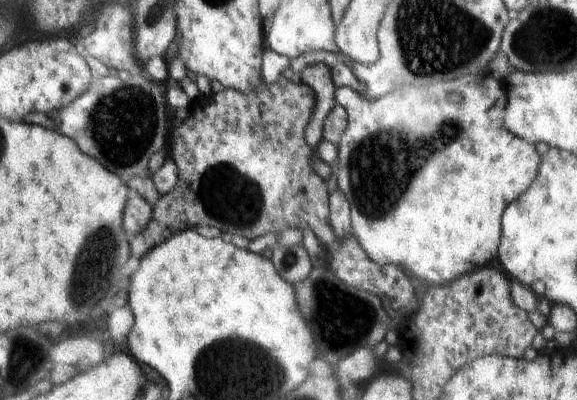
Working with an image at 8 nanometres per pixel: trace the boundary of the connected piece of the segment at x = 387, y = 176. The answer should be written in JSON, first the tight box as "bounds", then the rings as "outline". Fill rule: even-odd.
{"bounds":[334,76,541,285],"outline":[[[462,76],[452,82],[440,82],[440,84],[420,86],[420,88],[408,85],[376,98],[376,100],[366,100],[350,86],[340,86],[334,92],[334,98],[336,103],[341,104],[348,112],[348,126],[342,134],[336,159],[338,162],[337,190],[342,192],[344,198],[350,202],[352,236],[358,240],[358,244],[370,260],[377,262],[380,266],[392,264],[392,266],[408,270],[414,276],[432,285],[443,285],[472,268],[485,266],[490,259],[496,256],[502,236],[500,216],[508,204],[518,200],[530,188],[537,177],[541,156],[528,140],[522,140],[520,136],[512,136],[504,128],[504,106],[508,102],[506,102],[506,94],[502,86],[492,76]]]}

